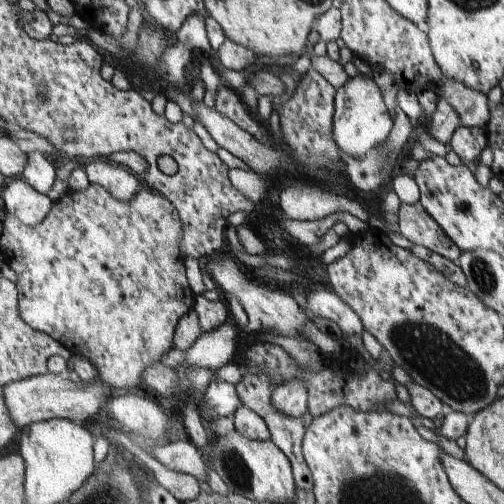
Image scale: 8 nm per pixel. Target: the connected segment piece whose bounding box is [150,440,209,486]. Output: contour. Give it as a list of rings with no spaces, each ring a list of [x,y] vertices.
[[[174,441],[162,446],[152,446],[154,458],[168,470],[194,476],[205,486],[208,480],[208,468],[205,453],[188,441]]]

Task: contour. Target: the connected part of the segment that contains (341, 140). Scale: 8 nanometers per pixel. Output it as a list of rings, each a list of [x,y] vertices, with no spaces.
[[[357,74],[336,90],[332,134],[335,136],[336,146],[344,154],[362,160],[372,148],[380,146],[388,138],[392,124],[394,122],[386,110],[380,88],[370,76]]]

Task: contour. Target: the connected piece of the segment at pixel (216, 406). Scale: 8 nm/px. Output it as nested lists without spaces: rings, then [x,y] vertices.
[[[213,378],[205,394],[201,394],[205,405],[212,408],[216,414],[223,417],[232,417],[234,412],[243,406],[240,402],[235,384],[228,383],[220,378]]]

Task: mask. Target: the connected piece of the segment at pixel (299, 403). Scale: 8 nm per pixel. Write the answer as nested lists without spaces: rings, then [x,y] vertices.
[[[288,380],[277,385],[272,393],[272,404],[286,416],[304,416],[308,408],[308,390],[300,380]]]

